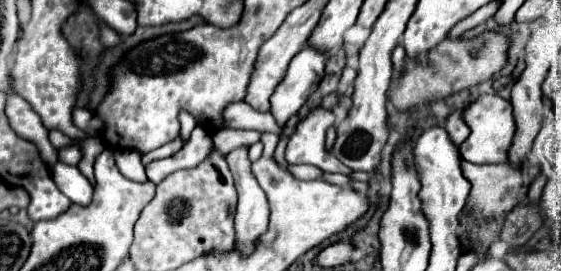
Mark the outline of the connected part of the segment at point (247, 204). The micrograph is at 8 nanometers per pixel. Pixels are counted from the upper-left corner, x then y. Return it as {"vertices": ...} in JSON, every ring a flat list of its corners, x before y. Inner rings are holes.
{"vertices":[[239,147,235,151,231,151,227,157,229,169,233,173,233,181,235,181,235,189,239,195,239,203,237,203,237,213,235,213,235,231,237,231,237,251,241,255,251,255,255,251,255,245,259,241,259,237,267,231,267,223,269,223,269,205,267,205,267,197,265,191,257,185,257,181,253,179,249,167,251,161,247,157,247,147]]}

